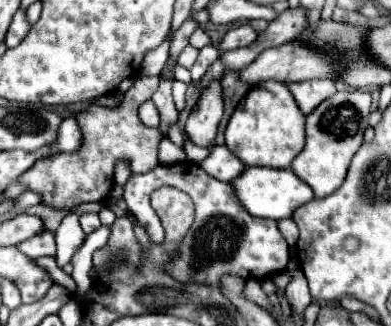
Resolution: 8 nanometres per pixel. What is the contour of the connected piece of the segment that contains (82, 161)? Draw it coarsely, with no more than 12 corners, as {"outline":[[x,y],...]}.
{"outline":[[159,77],[75,119],[81,147],[19,177],[53,207],[105,199],[117,159],[159,165],[159,129],[137,117]]}

